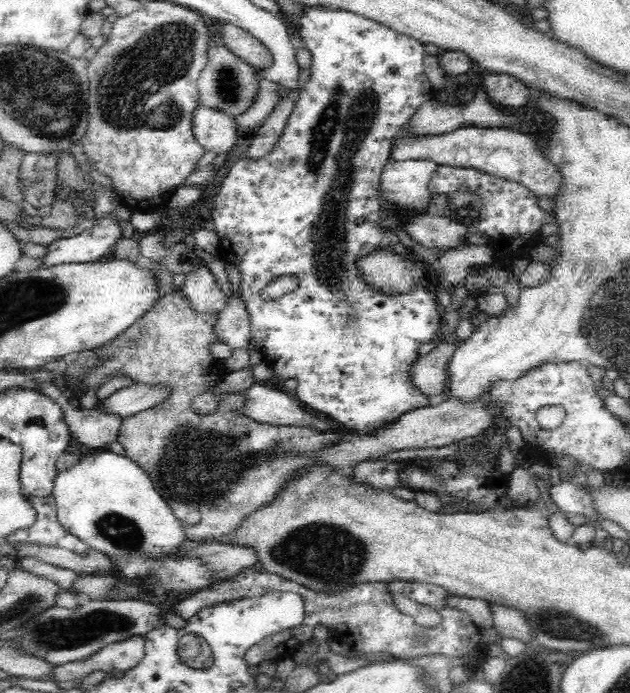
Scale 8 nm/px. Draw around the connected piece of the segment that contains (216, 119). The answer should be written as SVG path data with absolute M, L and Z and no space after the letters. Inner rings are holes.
M202 105L194 111L194 135L196 141L206 149L220 155L230 151L237 142L237 126L232 117Z

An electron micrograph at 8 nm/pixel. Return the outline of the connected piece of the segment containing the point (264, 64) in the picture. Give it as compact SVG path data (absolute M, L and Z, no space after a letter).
M226 23L219 28L226 46L246 62L266 69L273 63L272 53L249 32Z

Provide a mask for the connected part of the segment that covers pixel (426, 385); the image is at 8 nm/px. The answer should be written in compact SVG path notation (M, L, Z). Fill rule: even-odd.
M440 343L425 352L420 362L415 366L416 386L430 397L431 404L452 398L450 361L454 356L456 345Z

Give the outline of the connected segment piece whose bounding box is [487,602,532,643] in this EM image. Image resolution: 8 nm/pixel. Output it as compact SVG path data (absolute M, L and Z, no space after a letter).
M494 602L487 603L487 608L493 619L493 630L500 638L515 637L532 643L527 623L520 612Z

